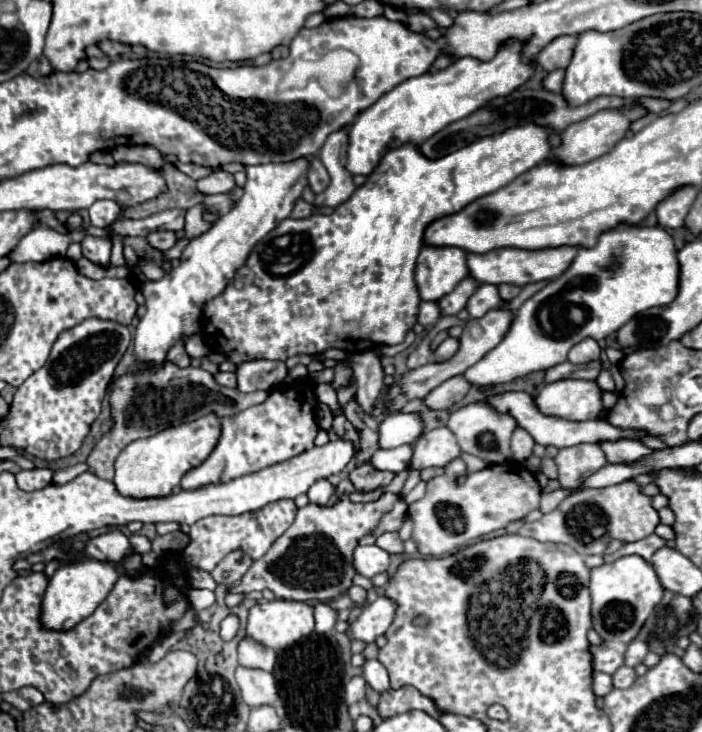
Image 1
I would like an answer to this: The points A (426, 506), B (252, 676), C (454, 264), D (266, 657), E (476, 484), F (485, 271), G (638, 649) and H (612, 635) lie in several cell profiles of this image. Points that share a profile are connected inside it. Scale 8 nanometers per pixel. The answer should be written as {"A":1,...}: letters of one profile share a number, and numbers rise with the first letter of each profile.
{"A":1,"B":2,"C":3,"D":4,"E":1,"F":5,"G":6,"H":7}

